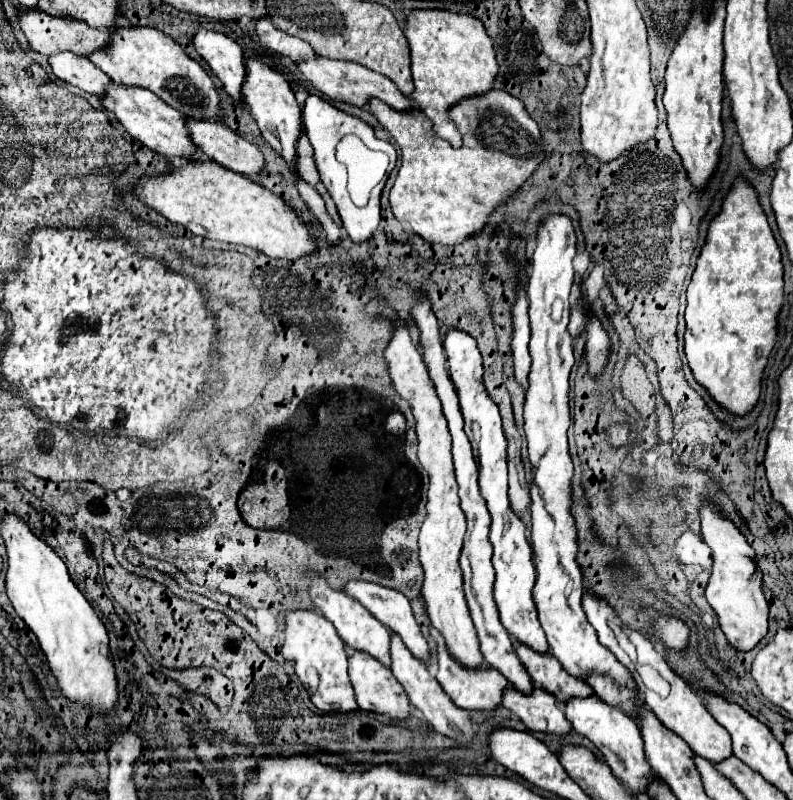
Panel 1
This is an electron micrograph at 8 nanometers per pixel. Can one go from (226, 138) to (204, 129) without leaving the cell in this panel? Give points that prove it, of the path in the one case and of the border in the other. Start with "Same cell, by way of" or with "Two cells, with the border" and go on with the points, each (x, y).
Same cell, by way of (215, 133)

